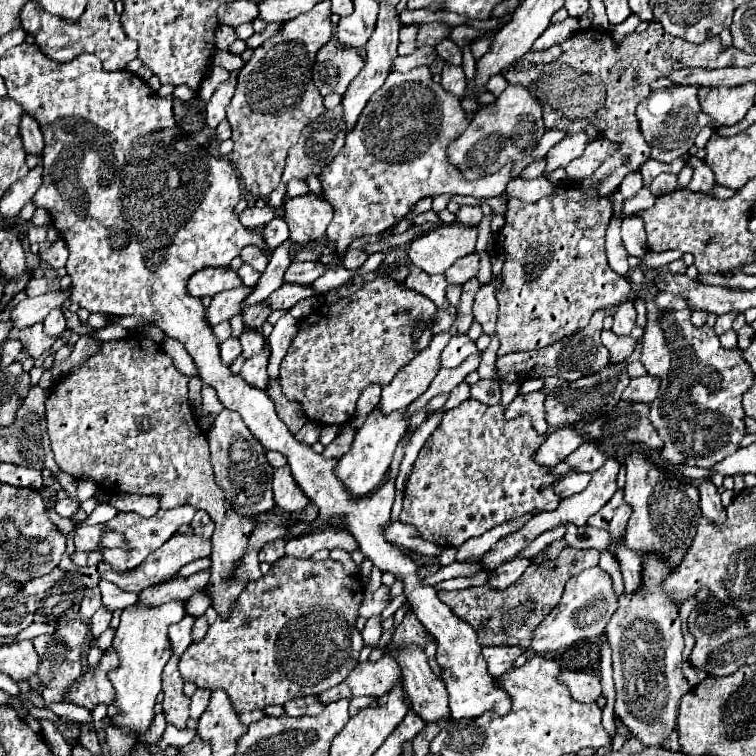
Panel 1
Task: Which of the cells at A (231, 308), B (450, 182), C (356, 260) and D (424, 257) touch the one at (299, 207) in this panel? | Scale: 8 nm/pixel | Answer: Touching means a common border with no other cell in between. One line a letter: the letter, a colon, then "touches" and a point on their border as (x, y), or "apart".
A: apart
B: touches (331, 219)
C: apart
D: apart

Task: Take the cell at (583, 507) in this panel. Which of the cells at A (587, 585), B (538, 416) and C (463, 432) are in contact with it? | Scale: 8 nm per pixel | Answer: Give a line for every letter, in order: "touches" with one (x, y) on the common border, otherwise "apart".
A: apart
B: apart
C: touches (546, 511)

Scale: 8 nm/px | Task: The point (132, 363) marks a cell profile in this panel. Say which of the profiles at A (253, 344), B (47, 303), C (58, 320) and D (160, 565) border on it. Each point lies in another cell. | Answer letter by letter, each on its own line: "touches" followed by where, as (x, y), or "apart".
A: apart
B: apart
C: apart
D: touches (211, 546)

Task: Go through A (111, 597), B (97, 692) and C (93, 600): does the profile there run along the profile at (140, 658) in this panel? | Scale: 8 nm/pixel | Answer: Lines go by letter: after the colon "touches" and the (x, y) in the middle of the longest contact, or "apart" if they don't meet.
A: touches (129, 605)
B: touches (112, 670)
C: apart

